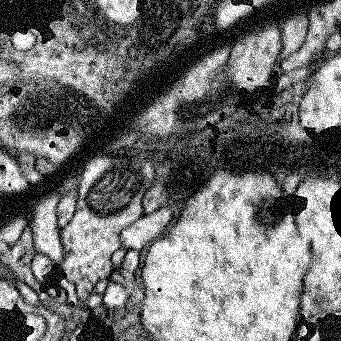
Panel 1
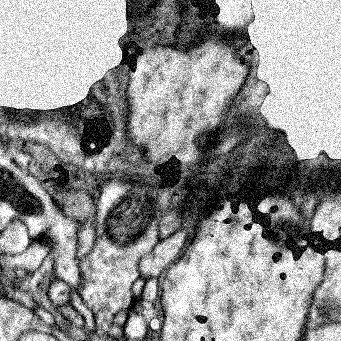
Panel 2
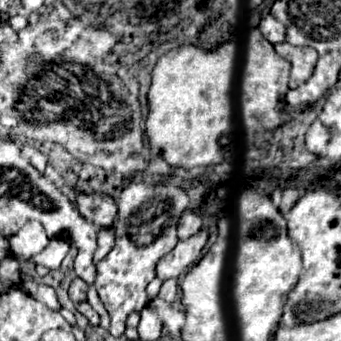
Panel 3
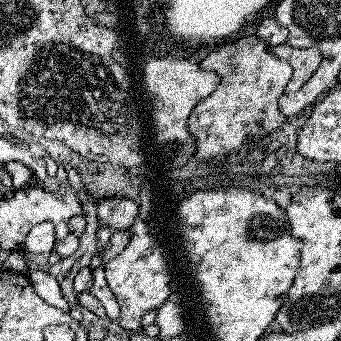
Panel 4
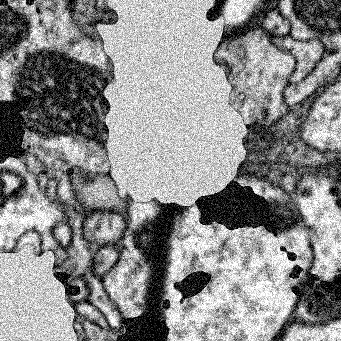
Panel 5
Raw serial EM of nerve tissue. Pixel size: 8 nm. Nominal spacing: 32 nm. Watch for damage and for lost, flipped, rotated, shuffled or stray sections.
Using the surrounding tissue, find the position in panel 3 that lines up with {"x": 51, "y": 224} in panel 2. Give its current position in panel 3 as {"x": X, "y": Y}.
{"x": 68, "y": 224}

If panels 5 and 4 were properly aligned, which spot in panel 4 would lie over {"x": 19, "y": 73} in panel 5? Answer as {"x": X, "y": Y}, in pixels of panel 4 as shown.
{"x": 26, "y": 63}

